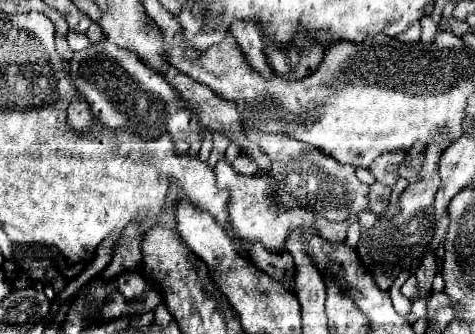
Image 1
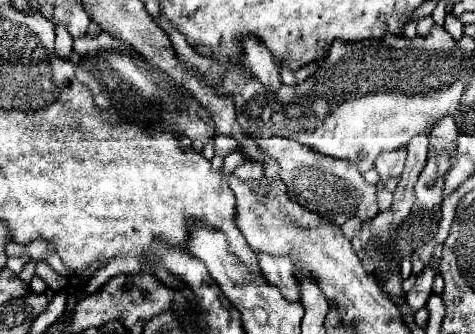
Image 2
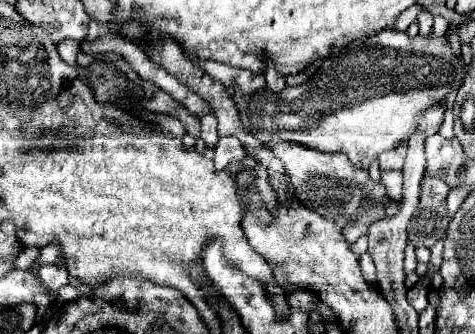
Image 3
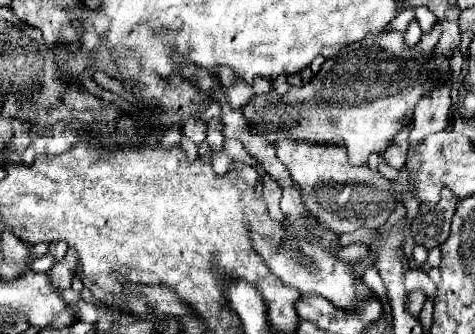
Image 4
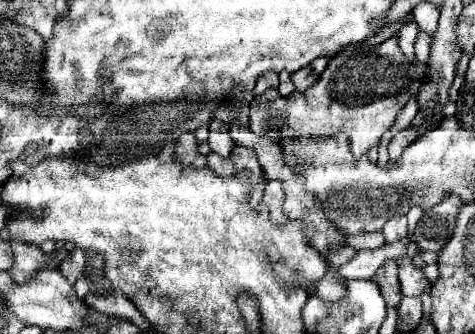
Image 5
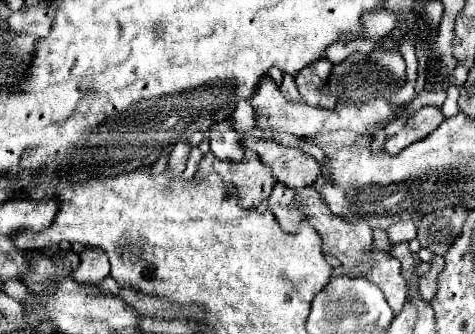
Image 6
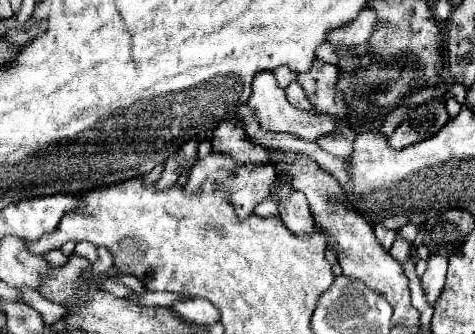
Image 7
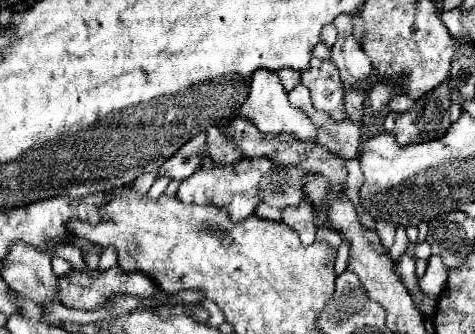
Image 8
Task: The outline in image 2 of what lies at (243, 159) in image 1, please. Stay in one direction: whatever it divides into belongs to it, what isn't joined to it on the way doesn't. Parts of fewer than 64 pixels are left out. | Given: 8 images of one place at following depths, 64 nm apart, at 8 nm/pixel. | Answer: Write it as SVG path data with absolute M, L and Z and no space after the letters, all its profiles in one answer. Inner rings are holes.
M246 160L244 164L240 164L234 170L234 176L242 178L242 180L250 180L250 182L260 182L260 180L264 180L264 170L262 170L262 164Z

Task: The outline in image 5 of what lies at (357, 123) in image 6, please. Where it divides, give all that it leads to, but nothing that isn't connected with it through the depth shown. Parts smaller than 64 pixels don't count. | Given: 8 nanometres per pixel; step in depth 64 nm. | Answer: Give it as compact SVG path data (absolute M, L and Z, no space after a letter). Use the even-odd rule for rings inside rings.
M390 36L378 46L368 46L368 44L346 46L328 62L318 82L310 86L306 92L294 90L290 96L280 96L276 92L276 100L254 98L250 104L250 130L258 136L268 136L276 142L282 138L320 138L320 136L334 136L338 132L344 132L348 136L352 154L360 158L368 154L370 148L380 144L382 136L394 126L396 116L402 112L408 100L416 98L418 90L426 82L426 72L428 72L428 64L420 64L416 58L410 62L404 56L404 52L398 46L398 36Z

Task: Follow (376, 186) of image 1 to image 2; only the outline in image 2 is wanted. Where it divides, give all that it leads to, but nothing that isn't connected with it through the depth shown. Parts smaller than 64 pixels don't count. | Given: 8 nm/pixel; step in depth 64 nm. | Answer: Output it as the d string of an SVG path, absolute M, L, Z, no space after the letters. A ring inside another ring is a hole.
M378 184L377 198L379 210L384 211L390 208L393 199L393 194L392 192L388 191L385 187L383 187L381 184Z

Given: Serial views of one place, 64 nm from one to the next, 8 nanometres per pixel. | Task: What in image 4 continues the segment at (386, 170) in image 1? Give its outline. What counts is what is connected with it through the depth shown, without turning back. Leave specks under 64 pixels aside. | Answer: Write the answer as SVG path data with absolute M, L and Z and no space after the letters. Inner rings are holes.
M400 132L400 136L396 136L392 148L388 148L384 152L384 158L392 168L400 170L406 164L406 152L408 152L408 132Z

